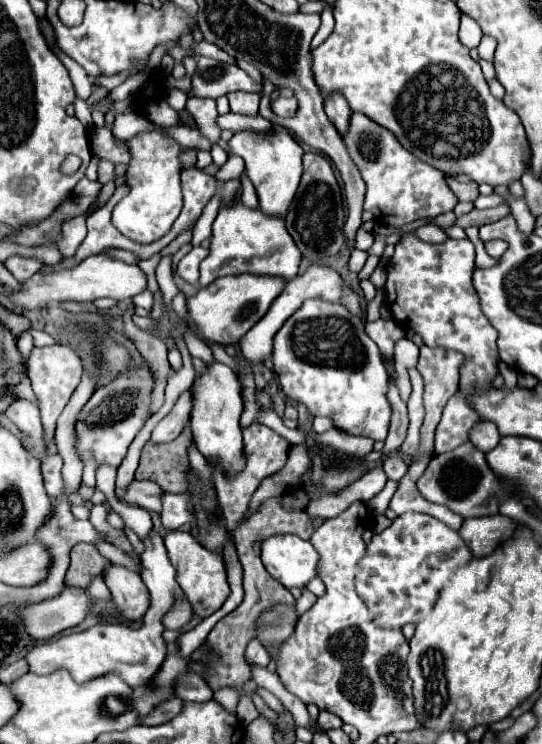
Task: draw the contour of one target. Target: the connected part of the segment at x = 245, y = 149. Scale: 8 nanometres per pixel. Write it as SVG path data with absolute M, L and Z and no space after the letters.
M279 125L269 133L235 133L229 147L233 155L239 155L245 161L247 175L259 195L261 211L285 217L285 209L289 207L289 201L293 201L293 193L297 191L301 179L301 157L305 153L303 147L289 135L287 129Z

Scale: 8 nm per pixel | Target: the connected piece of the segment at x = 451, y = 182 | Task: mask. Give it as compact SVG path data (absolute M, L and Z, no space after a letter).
M445 177L445 179L447 179L449 189L457 195L459 201L473 201L473 199L477 199L477 195L479 195L477 183L473 183L473 181L469 181L469 183L459 183L459 181L455 181L453 177Z

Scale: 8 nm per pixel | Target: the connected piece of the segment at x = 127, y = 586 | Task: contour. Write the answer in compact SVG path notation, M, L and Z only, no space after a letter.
M109 563L103 581L109 587L113 601L117 603L117 609L127 619L139 619L149 609L149 591L145 589L141 575L135 571L129 571L123 565Z

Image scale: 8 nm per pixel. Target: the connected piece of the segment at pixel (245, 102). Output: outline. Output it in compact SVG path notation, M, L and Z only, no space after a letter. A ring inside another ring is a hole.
M235 91L227 95L229 103L231 103L231 111L233 113L243 113L243 115L255 115L259 109L259 95L257 93L243 93L243 91Z

